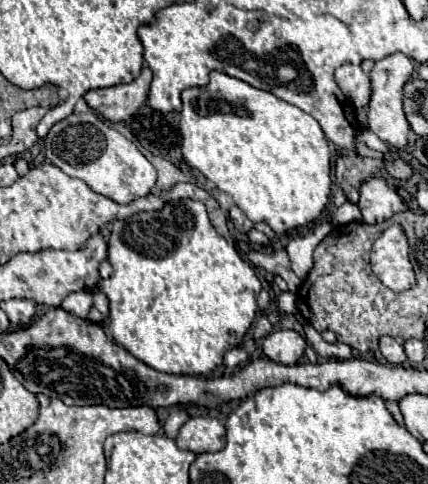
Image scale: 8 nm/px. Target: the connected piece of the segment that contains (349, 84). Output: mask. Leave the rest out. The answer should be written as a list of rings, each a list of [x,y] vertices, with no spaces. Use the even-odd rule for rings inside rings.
[[[346,63],[336,69],[334,77],[336,77],[336,83],[342,89],[342,93],[354,103],[356,109],[368,105],[372,87],[370,87],[370,77],[362,71],[360,65]]]

